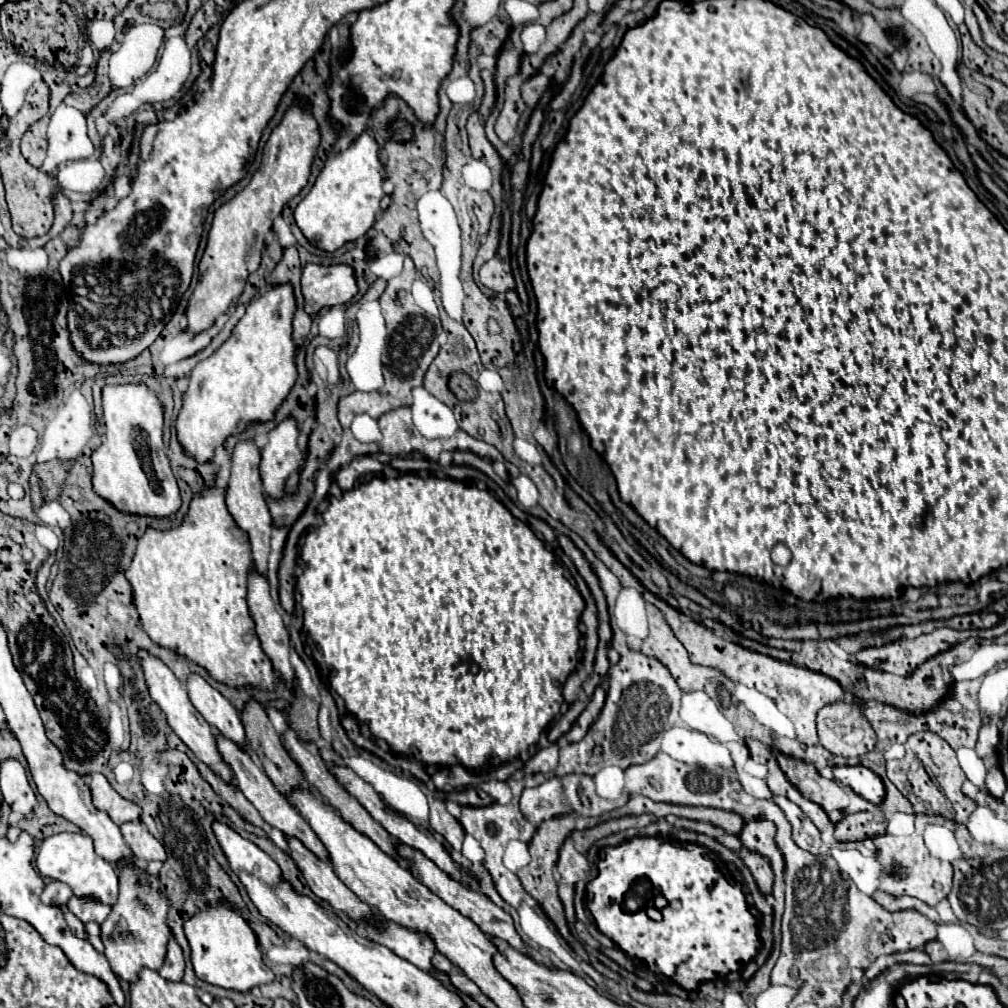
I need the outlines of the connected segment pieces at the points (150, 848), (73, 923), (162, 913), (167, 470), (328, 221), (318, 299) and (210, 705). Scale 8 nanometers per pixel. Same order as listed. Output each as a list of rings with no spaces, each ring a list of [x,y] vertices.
[[[123,823],[121,833],[139,861],[143,861],[143,863],[153,861],[153,859],[165,861],[167,855],[165,855],[163,845],[141,823]]]
[[[63,905],[63,907],[61,907],[61,911],[63,911],[65,921],[67,921],[67,925],[71,927],[71,931],[73,931],[77,937],[83,937],[83,939],[85,939],[85,937],[87,937],[87,933],[85,933],[83,923],[81,923],[81,921],[79,921],[79,919],[77,919],[69,909],[67,909],[67,905]]]
[[[131,855],[127,863],[119,863],[119,887],[119,899],[113,905],[111,915],[101,923],[101,941],[115,975],[131,983],[143,967],[157,971],[163,965],[167,943],[171,939],[171,929],[167,925],[169,897],[161,889],[153,889],[149,871],[139,865],[135,855]]]
[[[117,385],[103,389],[103,419],[105,419],[105,435],[99,449],[93,451],[93,487],[101,499],[115,503],[119,511],[127,511],[131,515],[147,515],[147,517],[173,517],[181,507],[181,495],[177,487],[177,479],[171,471],[169,459],[165,455],[163,445],[163,407],[157,397],[145,385]]]
[[[363,131],[353,145],[327,159],[315,185],[295,209],[295,223],[311,245],[315,243],[321,251],[333,253],[371,229],[375,213],[379,211],[379,199],[385,195],[381,189],[383,165],[379,163],[377,149],[375,137],[369,131]]]
[[[305,265],[301,275],[305,313],[315,317],[323,307],[343,305],[357,295],[355,275],[349,265]]]
[[[191,675],[187,687],[189,699],[193,707],[203,715],[203,719],[215,729],[219,729],[221,735],[227,735],[227,739],[239,743],[239,747],[249,751],[247,739],[243,739],[243,723],[239,719],[239,713],[231,707],[231,703],[199,675]]]

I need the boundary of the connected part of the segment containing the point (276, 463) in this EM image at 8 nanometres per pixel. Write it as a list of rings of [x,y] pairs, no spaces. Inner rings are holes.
[[[289,417],[269,433],[269,441],[261,449],[259,473],[263,491],[273,501],[285,497],[287,479],[299,469],[299,463],[303,463],[303,455],[297,447],[297,435],[297,423],[293,417]]]

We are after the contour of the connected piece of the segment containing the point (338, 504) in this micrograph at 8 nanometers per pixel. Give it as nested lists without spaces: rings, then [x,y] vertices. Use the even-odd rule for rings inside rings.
[[[405,473],[405,475],[399,475],[395,479],[381,479],[381,477],[373,477],[371,481],[367,483],[361,483],[349,491],[343,493],[341,499],[331,499],[329,501],[329,507],[327,511],[321,515],[321,525],[311,529],[305,537],[305,545],[303,545],[303,555],[301,555],[301,569],[303,569],[303,575],[297,579],[297,589],[301,593],[301,607],[303,607],[303,629],[307,633],[307,639],[311,643],[311,649],[313,649],[313,659],[317,661],[319,669],[329,677],[329,685],[331,689],[341,695],[341,699],[345,701],[345,707],[351,715],[355,715],[355,719],[359,721],[359,725],[365,725],[369,727],[369,731],[377,737],[377,739],[383,739],[387,741],[387,745],[391,747],[391,751],[395,753],[401,753],[401,755],[413,755],[417,761],[425,763],[425,765],[463,765],[465,769],[477,769],[477,767],[487,767],[487,769],[493,769],[493,767],[499,767],[503,763],[507,763],[509,759],[515,759],[519,753],[527,751],[531,745],[537,743],[539,735],[543,733],[543,729],[561,713],[561,703],[563,703],[563,685],[567,681],[567,677],[571,675],[571,671],[575,669],[577,665],[577,651],[579,651],[579,619],[581,619],[581,613],[583,613],[583,597],[579,595],[577,587],[573,587],[567,577],[565,577],[565,569],[563,565],[557,565],[557,559],[555,555],[545,547],[545,541],[539,539],[531,527],[527,523],[521,523],[519,519],[515,519],[509,509],[499,503],[491,493],[487,491],[481,491],[477,489],[475,485],[467,485],[463,481],[455,481],[455,479],[437,479],[437,477],[419,477],[417,473]]]

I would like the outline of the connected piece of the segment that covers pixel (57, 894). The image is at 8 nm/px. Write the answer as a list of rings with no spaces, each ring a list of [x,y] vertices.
[[[49,881],[41,895],[41,901],[47,905],[61,905],[61,903],[67,903],[69,897],[71,897],[71,887],[67,887],[67,883]]]

